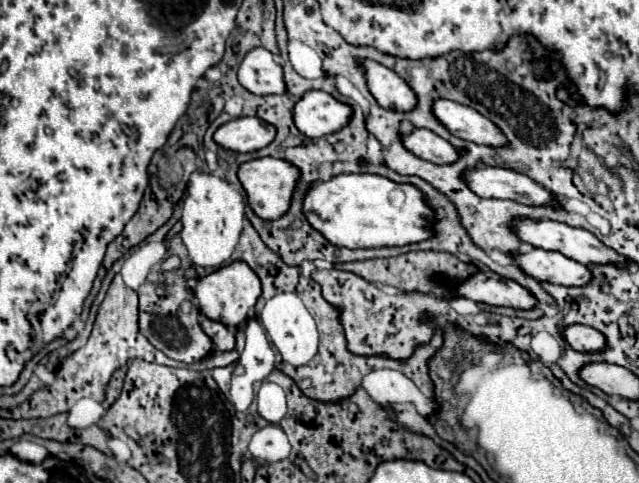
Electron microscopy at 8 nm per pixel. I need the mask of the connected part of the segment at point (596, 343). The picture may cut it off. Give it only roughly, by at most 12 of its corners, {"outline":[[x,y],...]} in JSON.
{"outline":[[586,325],[562,329],[574,351],[604,349],[604,335]]}

